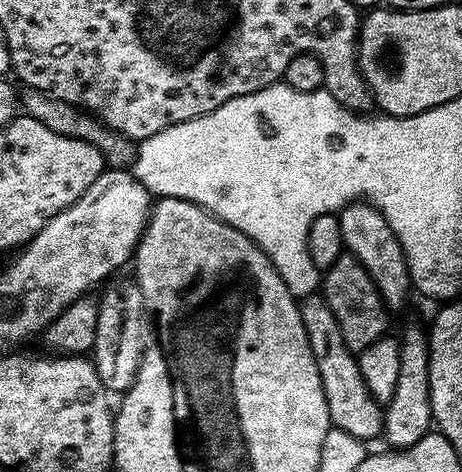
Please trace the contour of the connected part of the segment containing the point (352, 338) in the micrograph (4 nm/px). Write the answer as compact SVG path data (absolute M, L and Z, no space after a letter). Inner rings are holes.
M342 253L329 270L323 271L324 290L322 297L328 303L330 312L334 312L340 334L344 337L346 348L359 352L370 348L374 340L385 337L388 326L389 311L384 305L381 296L370 272L350 253ZM388 313L388 314L387 314Z

